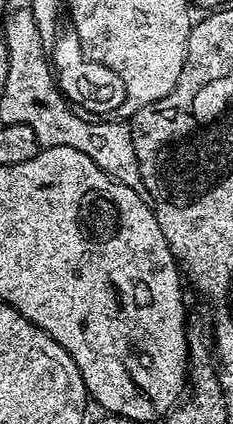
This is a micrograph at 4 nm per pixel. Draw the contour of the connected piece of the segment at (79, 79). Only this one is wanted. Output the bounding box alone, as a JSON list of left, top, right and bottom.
[50,32,128,122]

